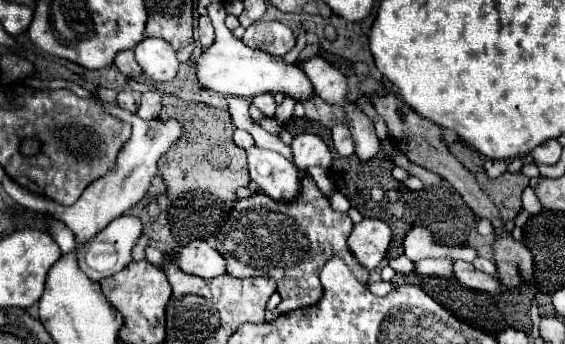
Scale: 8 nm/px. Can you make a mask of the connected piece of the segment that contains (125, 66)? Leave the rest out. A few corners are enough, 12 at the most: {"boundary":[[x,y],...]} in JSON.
{"boundary":[[132,50],[116,54],[114,64],[122,74],[138,78],[138,66]]}

